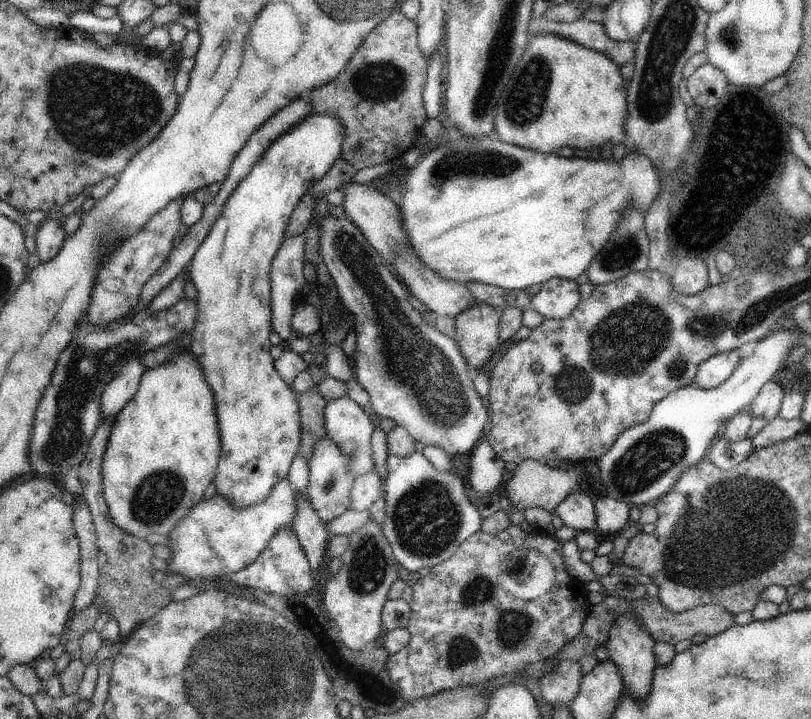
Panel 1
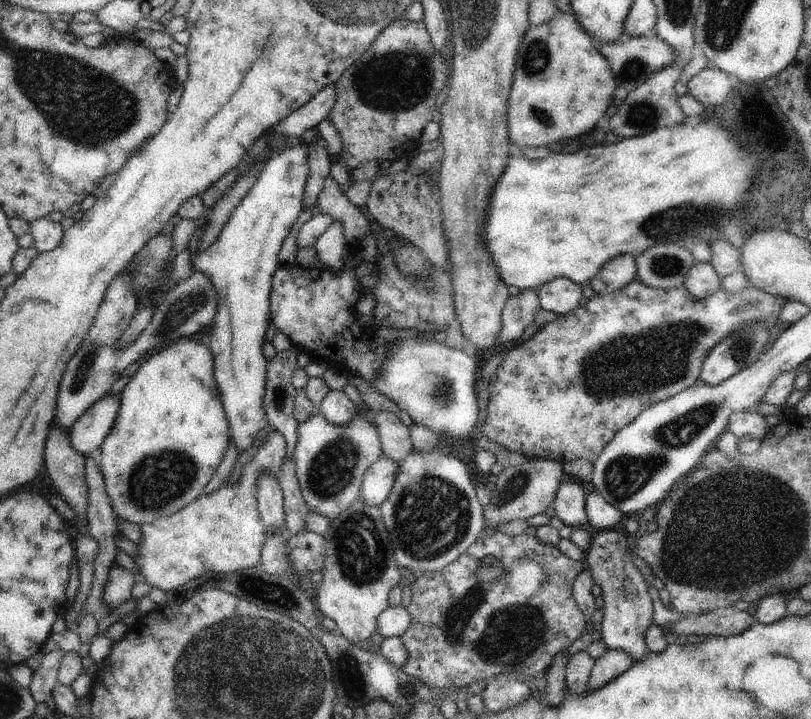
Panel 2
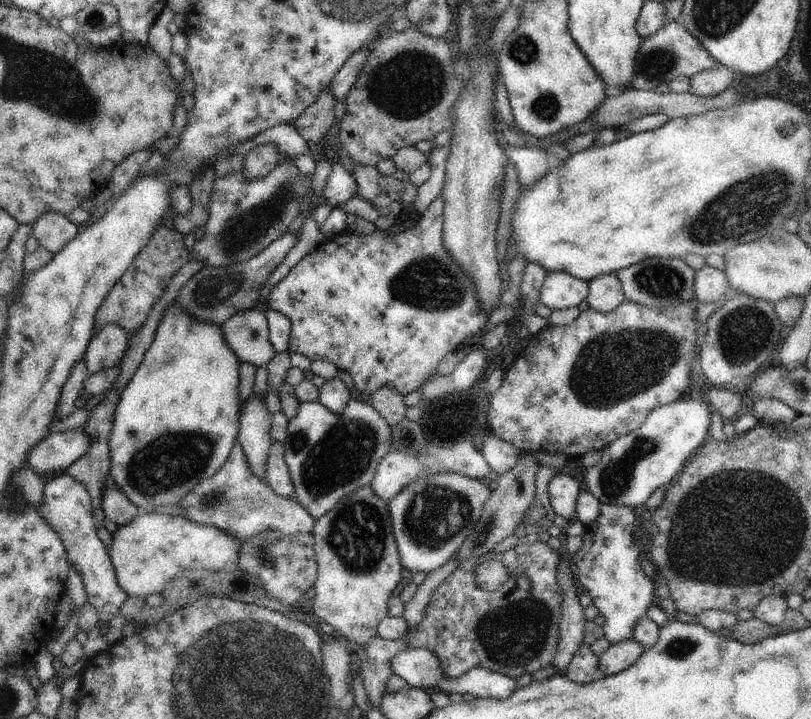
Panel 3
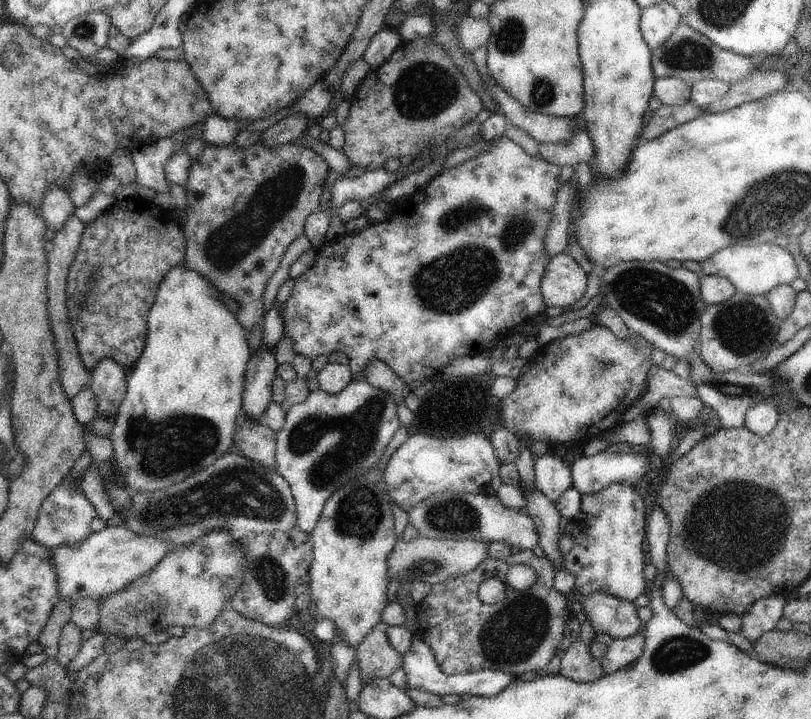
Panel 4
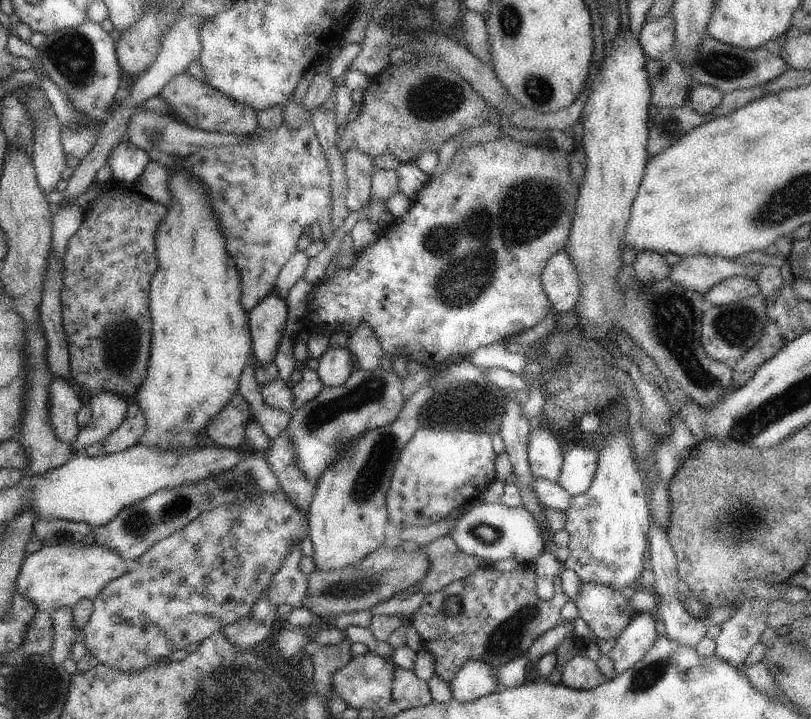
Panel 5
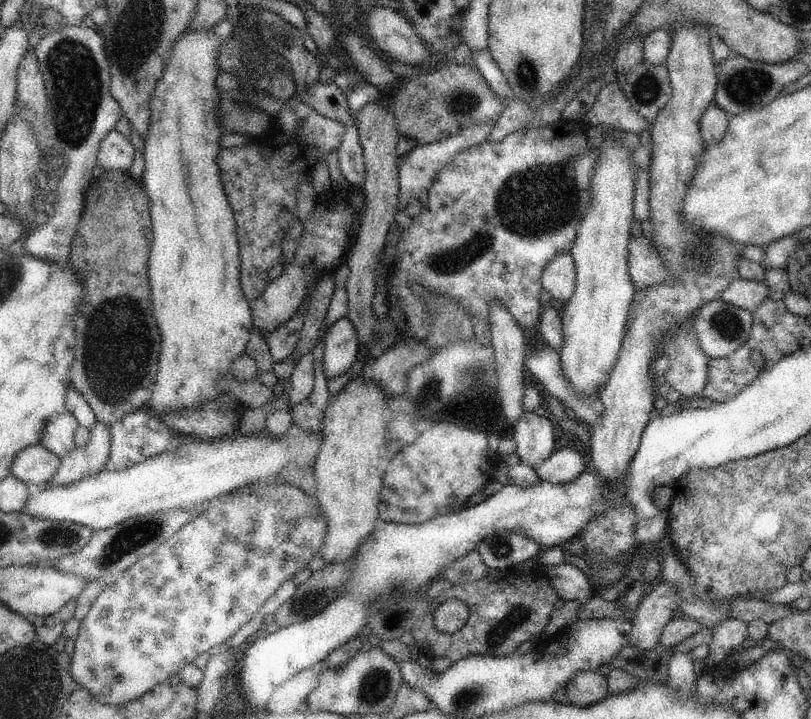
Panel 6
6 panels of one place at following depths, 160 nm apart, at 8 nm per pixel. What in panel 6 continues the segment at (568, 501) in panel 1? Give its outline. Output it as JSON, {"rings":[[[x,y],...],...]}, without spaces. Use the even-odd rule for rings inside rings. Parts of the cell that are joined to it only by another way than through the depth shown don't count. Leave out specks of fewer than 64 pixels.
{"rings":[[[524,412],[520,422],[512,428],[512,438],[516,441],[517,456],[532,468],[542,466],[554,454],[555,436],[553,423],[534,412]]]}

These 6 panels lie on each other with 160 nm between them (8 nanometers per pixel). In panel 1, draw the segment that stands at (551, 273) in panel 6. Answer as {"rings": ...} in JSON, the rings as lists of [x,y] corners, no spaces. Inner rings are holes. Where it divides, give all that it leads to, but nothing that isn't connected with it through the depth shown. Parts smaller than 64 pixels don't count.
{"rings":[[[551,278],[531,298],[530,308],[545,319],[566,318],[580,302],[578,287],[575,279]]]}

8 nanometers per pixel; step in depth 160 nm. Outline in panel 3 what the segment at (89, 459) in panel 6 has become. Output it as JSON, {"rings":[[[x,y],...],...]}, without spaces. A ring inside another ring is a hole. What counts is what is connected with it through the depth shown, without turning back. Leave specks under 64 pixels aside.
{"rings":[[[113,324],[104,325],[90,341],[83,356],[89,376],[100,372],[100,369],[118,367],[125,355],[128,341],[128,333],[124,332],[123,327]]]}

